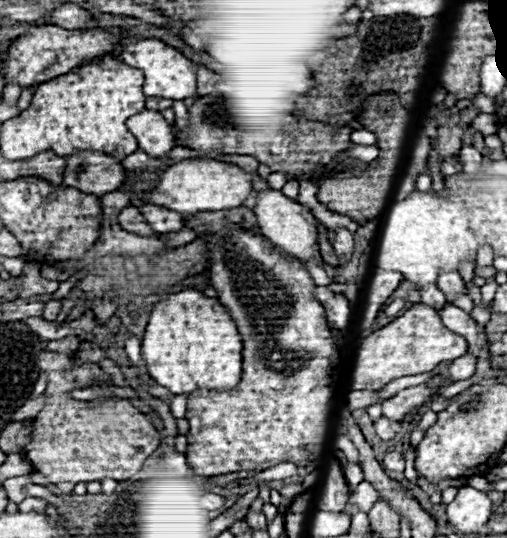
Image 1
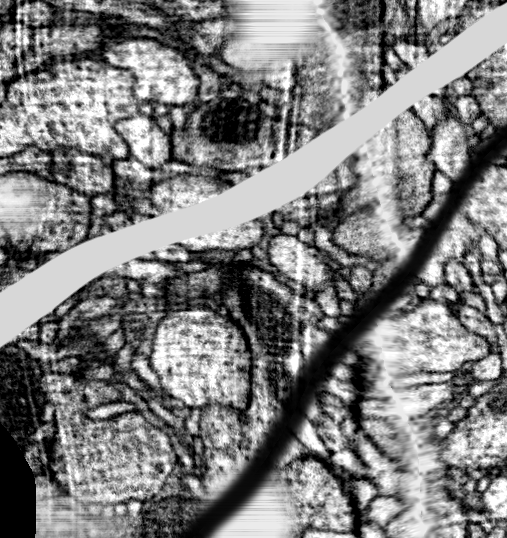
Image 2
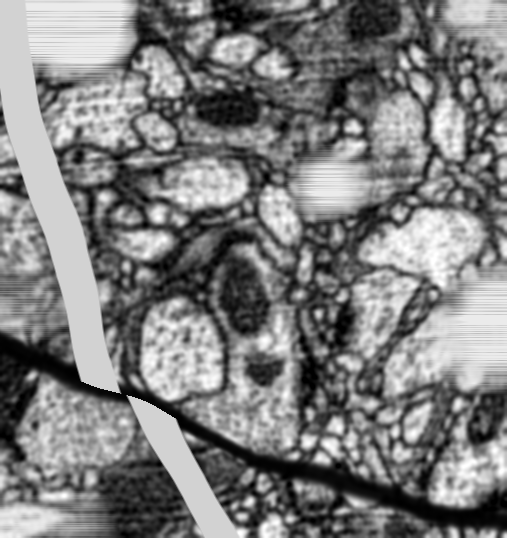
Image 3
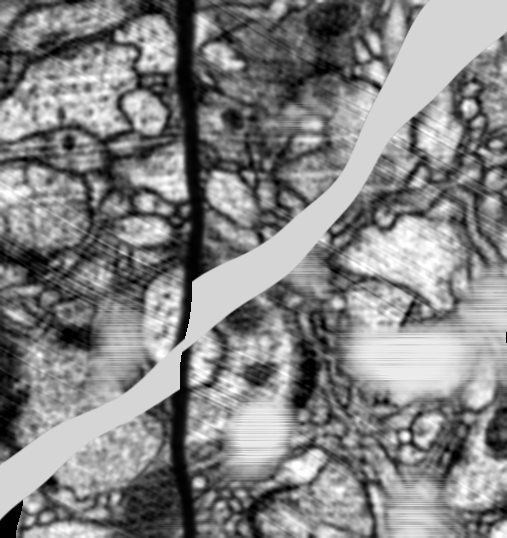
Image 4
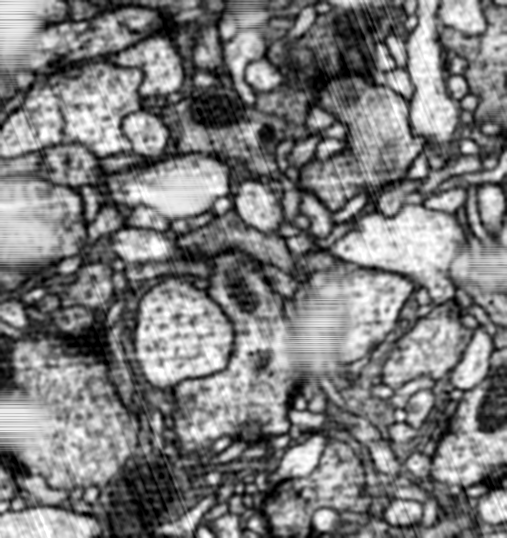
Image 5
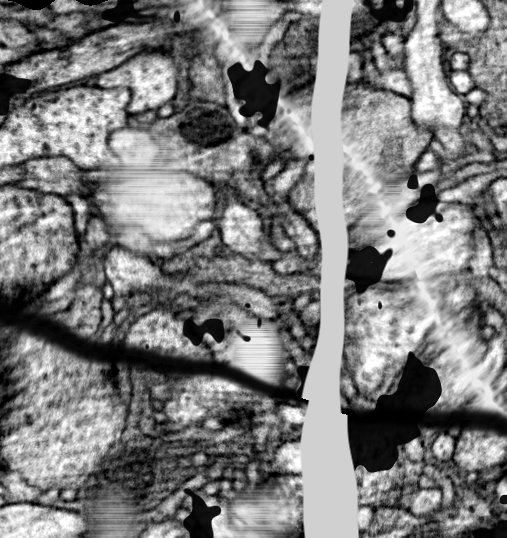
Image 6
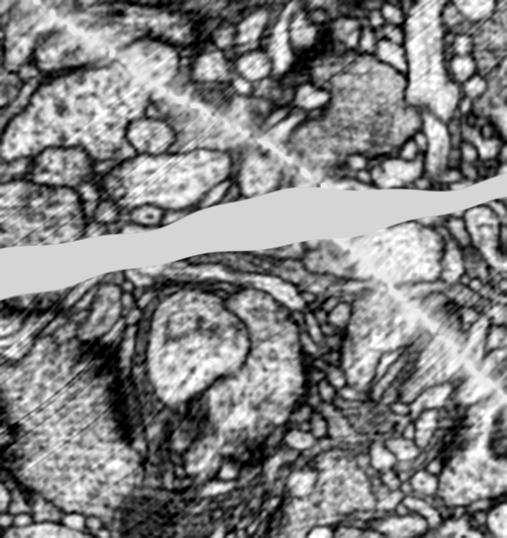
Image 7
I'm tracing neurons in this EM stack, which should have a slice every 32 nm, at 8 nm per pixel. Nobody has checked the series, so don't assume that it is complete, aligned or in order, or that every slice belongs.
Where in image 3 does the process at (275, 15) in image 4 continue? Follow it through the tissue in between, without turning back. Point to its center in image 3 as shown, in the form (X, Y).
(329, 2)

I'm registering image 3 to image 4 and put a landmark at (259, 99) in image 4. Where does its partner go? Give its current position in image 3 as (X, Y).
(306, 104)

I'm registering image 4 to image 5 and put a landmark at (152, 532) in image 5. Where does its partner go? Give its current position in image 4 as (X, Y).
(171, 534)

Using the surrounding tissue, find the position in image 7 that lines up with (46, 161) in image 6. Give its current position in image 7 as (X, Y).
(63, 152)

